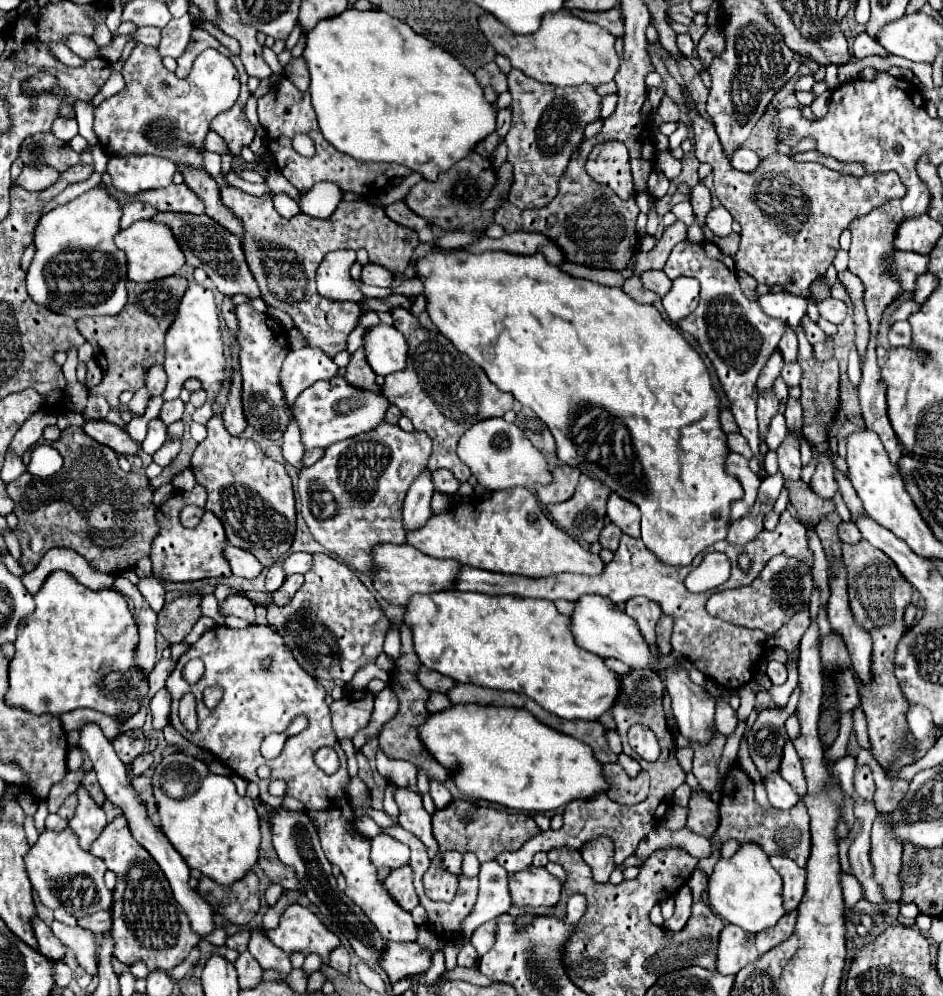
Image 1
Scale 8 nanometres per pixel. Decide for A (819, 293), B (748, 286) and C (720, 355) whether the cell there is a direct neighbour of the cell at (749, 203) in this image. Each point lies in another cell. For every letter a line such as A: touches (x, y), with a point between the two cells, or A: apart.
A: touches (813, 281)
B: touches (749, 274)
C: touches (734, 264)

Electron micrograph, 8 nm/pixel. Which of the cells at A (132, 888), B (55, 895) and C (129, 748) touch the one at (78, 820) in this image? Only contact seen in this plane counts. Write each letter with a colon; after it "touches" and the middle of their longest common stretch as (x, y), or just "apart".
A: touches (97, 836)
B: touches (77, 839)
C: apart

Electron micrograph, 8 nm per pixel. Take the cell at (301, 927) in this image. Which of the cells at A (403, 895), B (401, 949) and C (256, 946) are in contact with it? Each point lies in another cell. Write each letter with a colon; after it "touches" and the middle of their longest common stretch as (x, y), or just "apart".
A: apart
B: apart
C: touches (277, 946)

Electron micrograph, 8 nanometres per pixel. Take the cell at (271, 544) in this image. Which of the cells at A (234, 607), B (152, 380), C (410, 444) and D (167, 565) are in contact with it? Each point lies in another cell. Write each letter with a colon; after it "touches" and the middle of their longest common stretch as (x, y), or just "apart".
A: apart
B: apart
C: touches (297, 504)
D: touches (212, 511)

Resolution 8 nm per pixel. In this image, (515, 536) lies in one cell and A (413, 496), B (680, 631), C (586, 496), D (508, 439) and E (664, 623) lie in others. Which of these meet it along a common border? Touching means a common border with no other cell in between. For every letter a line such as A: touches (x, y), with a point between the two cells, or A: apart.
A: touches (420, 526)
B: touches (533, 577)
C: touches (562, 529)
D: touches (513, 488)
E: apart

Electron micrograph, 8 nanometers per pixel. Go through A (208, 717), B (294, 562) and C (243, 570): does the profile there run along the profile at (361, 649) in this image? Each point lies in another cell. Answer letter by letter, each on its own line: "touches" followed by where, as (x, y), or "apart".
A: touches (291, 652)
B: touches (311, 564)
C: apart

